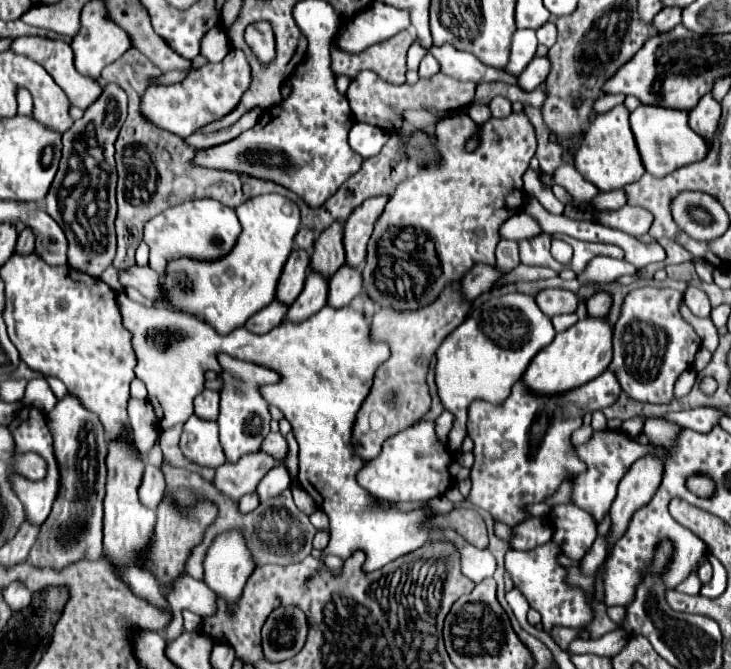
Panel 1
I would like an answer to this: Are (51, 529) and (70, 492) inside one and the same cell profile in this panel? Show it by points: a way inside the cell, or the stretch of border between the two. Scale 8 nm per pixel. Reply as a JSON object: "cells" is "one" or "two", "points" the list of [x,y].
{"cells":"one","points":[[61,518]]}

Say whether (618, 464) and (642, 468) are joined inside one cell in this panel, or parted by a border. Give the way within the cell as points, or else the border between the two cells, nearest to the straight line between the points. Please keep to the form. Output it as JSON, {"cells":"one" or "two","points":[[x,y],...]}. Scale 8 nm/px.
{"cells":"two","points":[[610,512],[611,505],[617,496],[619,483],[627,474],[627,471],[629,471],[631,465],[642,456],[658,453]]}

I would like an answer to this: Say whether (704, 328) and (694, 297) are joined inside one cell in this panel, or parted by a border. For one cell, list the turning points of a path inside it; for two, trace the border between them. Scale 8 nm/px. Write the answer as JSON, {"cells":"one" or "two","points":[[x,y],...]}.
{"cells":"two","points":[[684,304],[686,304],[686,306],[697,317],[710,317]]}

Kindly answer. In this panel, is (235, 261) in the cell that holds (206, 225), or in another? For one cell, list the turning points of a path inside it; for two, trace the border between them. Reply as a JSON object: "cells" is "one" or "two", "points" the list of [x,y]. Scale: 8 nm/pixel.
{"cells":"two","points":[[200,262],[213,262],[222,259],[223,257],[226,257],[233,250],[233,247],[236,245],[239,235],[242,233],[242,225]]}

